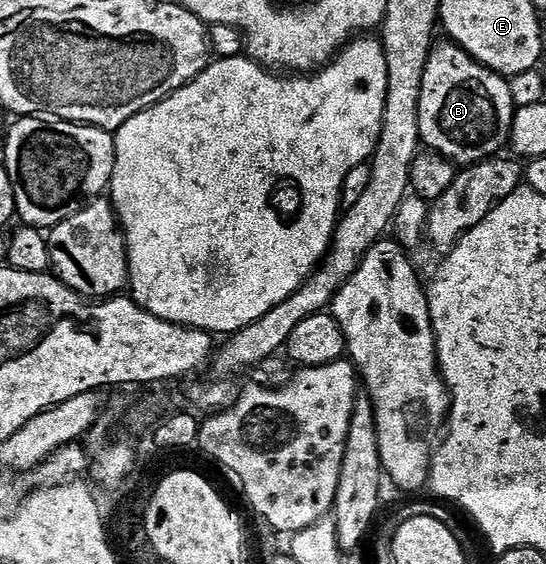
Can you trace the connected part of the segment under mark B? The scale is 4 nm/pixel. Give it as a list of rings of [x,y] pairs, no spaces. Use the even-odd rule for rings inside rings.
[[[448,40],[438,41],[434,45],[432,52],[429,54],[429,63],[427,64],[427,72],[423,72],[423,88],[419,98],[419,132],[421,133],[422,143],[426,147],[429,146],[434,150],[434,155],[440,156],[442,159],[448,160],[458,167],[474,166],[477,162],[486,162],[489,158],[496,158],[502,153],[501,149],[509,146],[509,136],[513,132],[513,115],[515,113],[515,103],[511,96],[511,88],[509,87],[509,79],[503,75],[497,74],[494,70],[488,70],[483,64],[479,64],[462,46]]]

